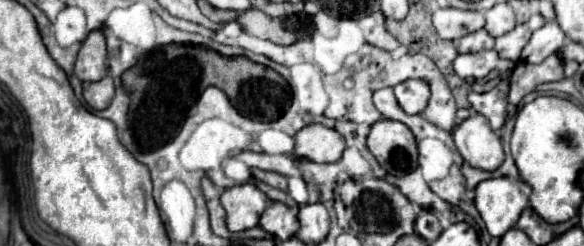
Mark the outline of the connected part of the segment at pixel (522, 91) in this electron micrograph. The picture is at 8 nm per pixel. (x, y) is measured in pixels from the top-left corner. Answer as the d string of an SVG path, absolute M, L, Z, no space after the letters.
M558 54L548 56L540 64L528 64L528 62L518 62L512 76L510 76L510 104L520 104L520 100L534 92L536 86L544 82L556 82L562 80L562 60L558 64Z

